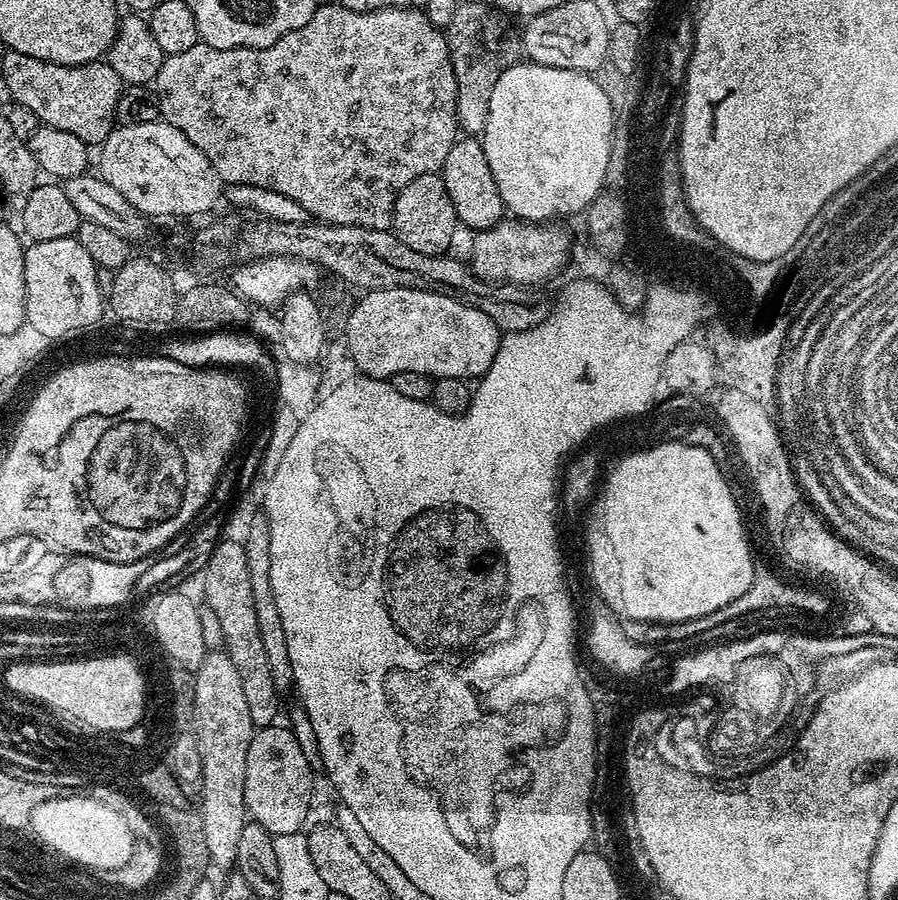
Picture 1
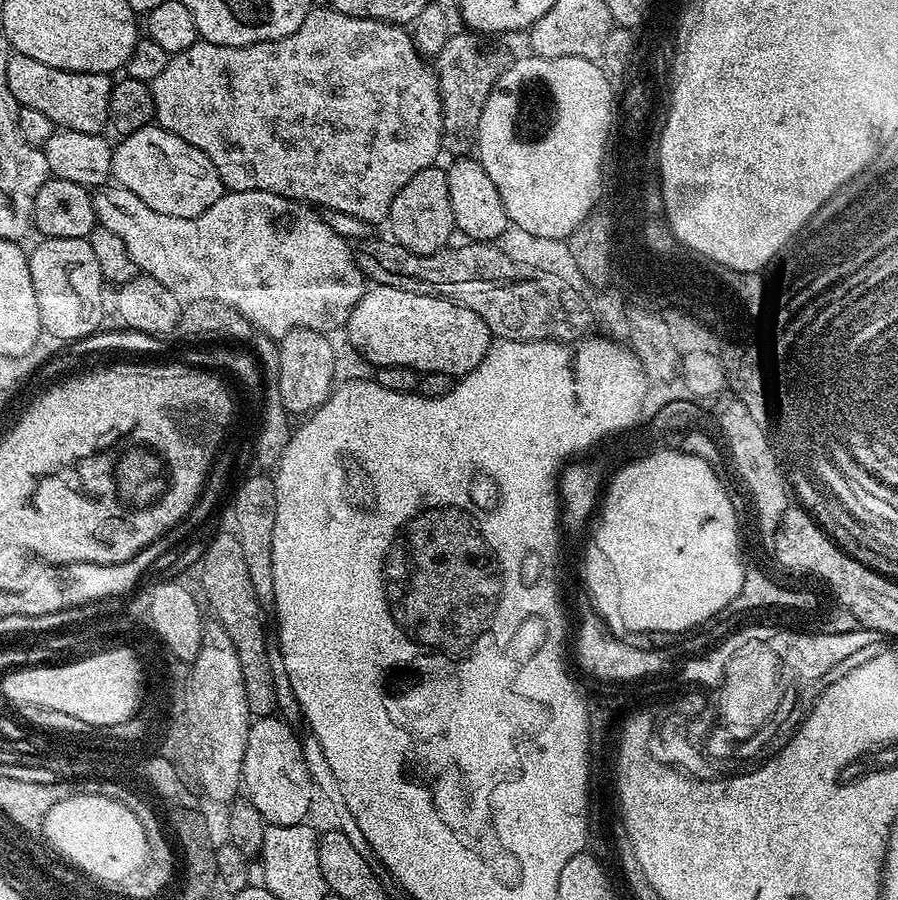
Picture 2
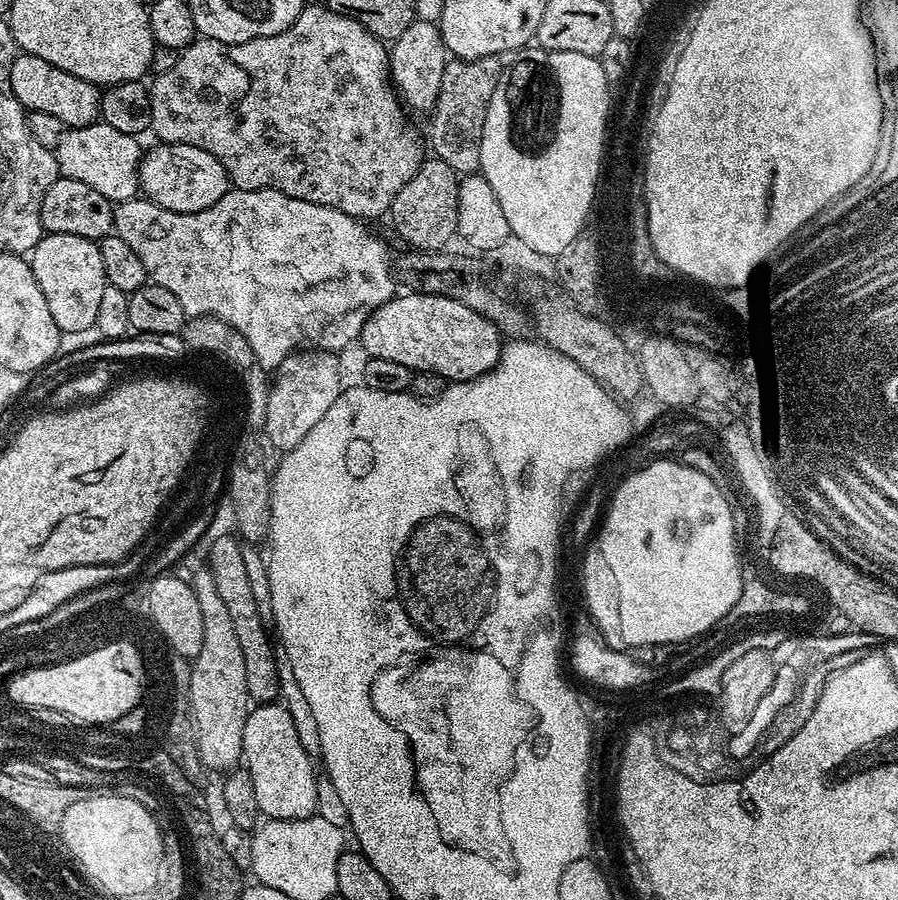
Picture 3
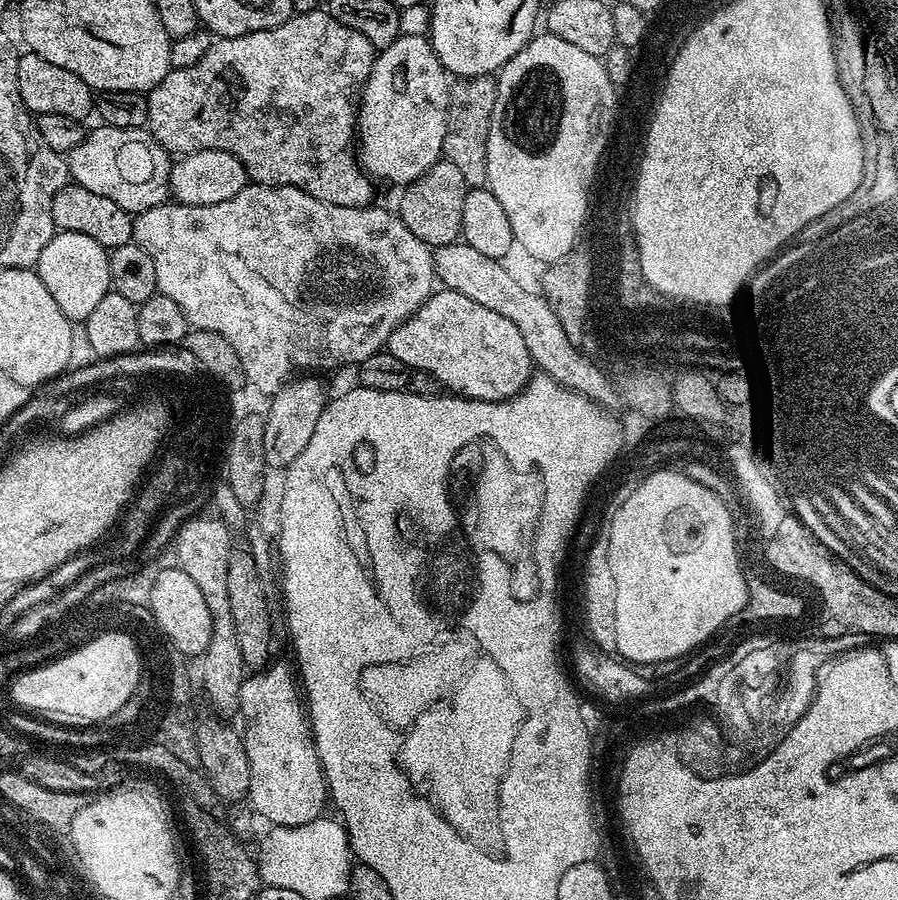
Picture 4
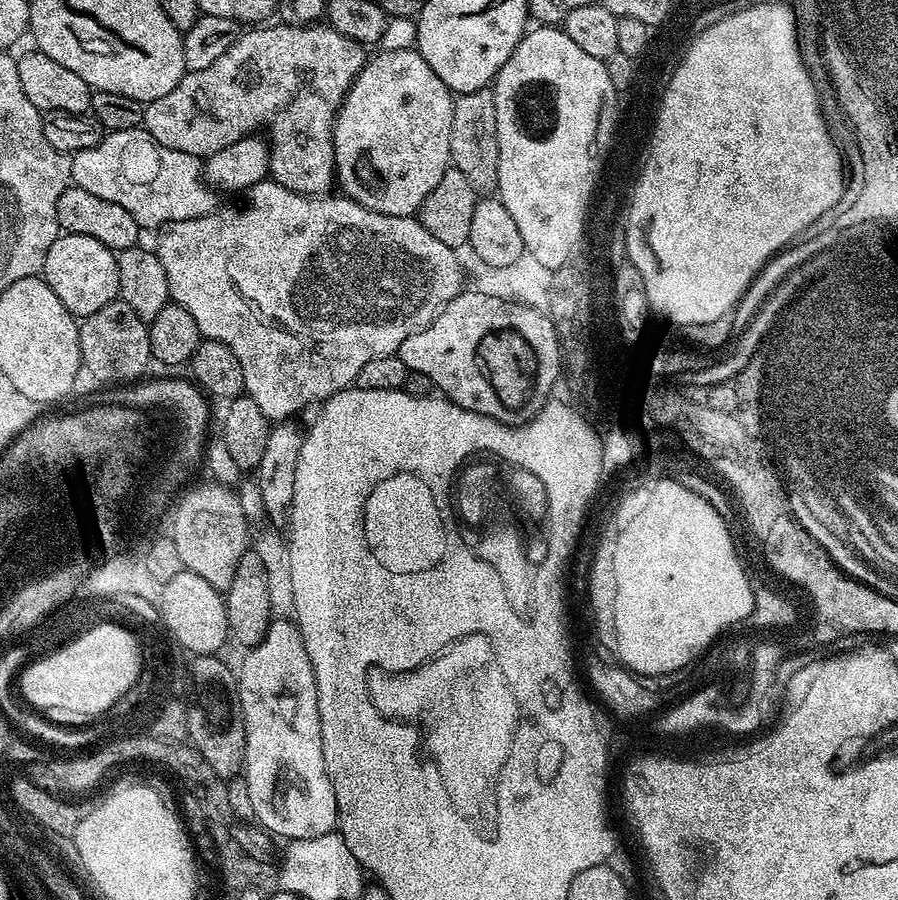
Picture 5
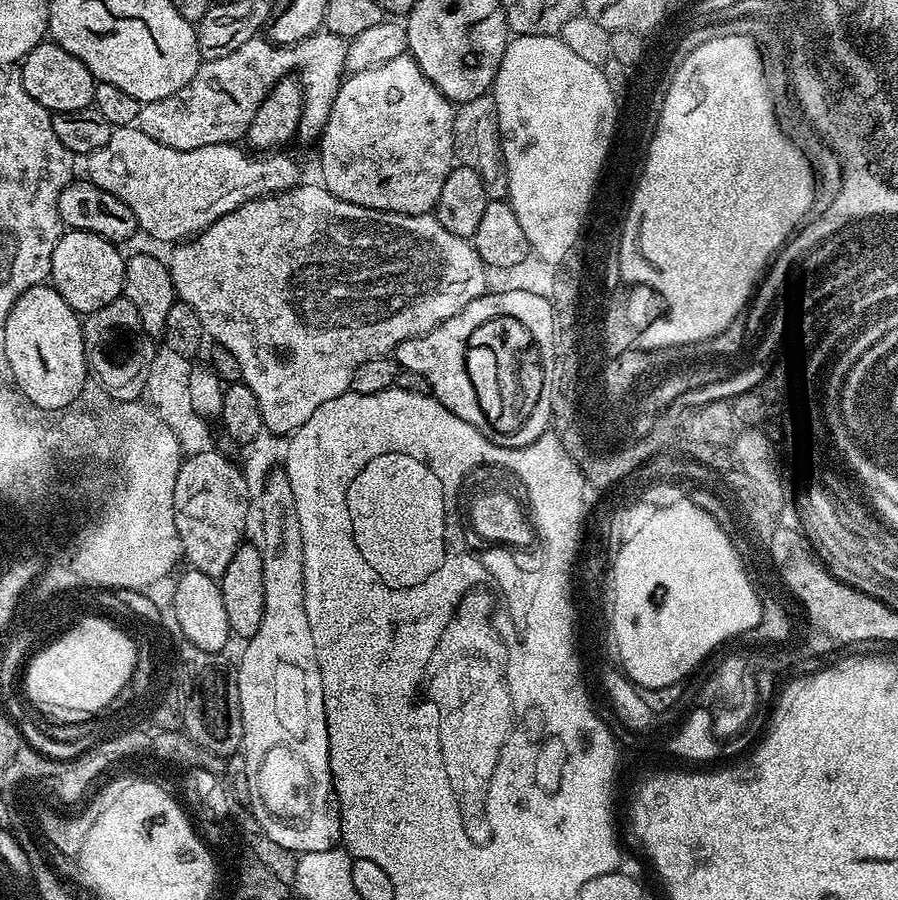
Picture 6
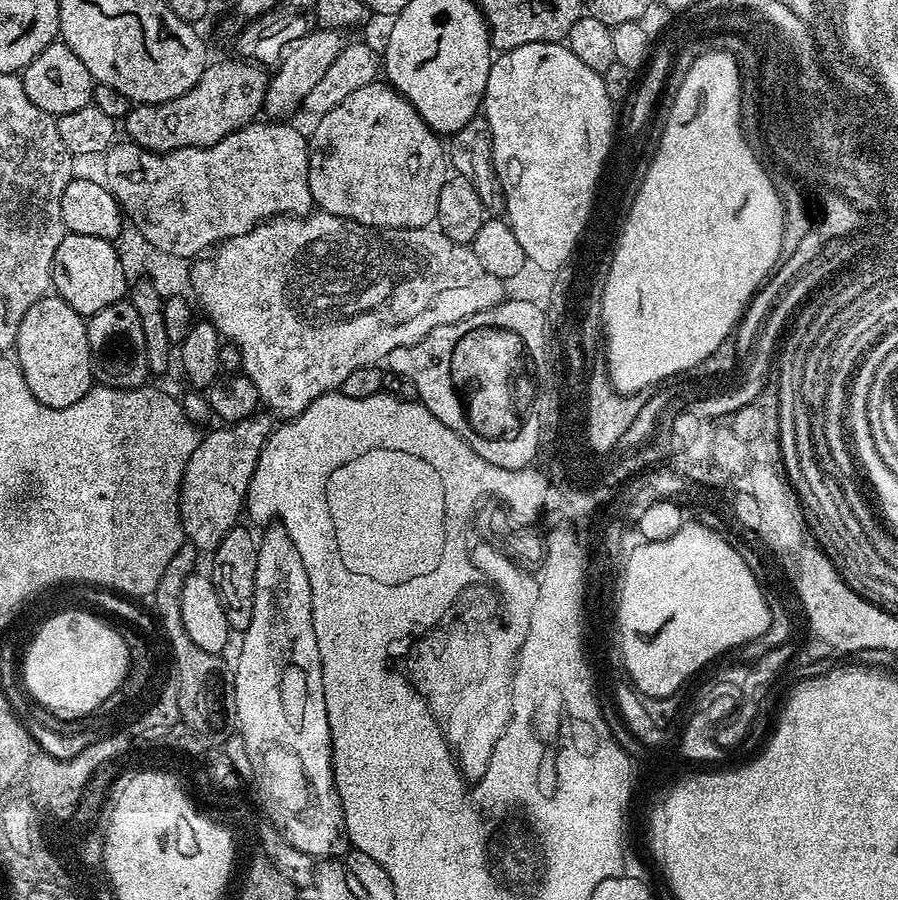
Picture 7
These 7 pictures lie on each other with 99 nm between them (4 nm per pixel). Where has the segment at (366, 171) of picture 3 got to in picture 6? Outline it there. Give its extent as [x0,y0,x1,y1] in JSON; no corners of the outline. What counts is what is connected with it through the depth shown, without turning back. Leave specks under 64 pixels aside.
[136,30,347,150]

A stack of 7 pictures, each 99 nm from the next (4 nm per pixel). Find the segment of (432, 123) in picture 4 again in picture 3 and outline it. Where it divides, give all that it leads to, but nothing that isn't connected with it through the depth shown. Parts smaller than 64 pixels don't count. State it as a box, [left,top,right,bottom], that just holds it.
[388,20,450,114]

